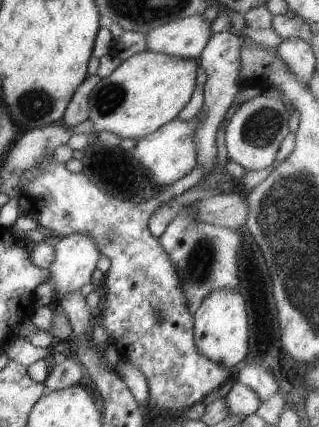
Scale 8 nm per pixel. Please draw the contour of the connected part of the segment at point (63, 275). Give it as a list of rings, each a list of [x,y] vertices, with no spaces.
[[[79,233],[63,236],[53,251],[53,261],[46,268],[49,273],[48,282],[53,285],[55,292],[51,306],[56,308],[59,299],[92,281],[91,273],[101,253],[89,235]]]

